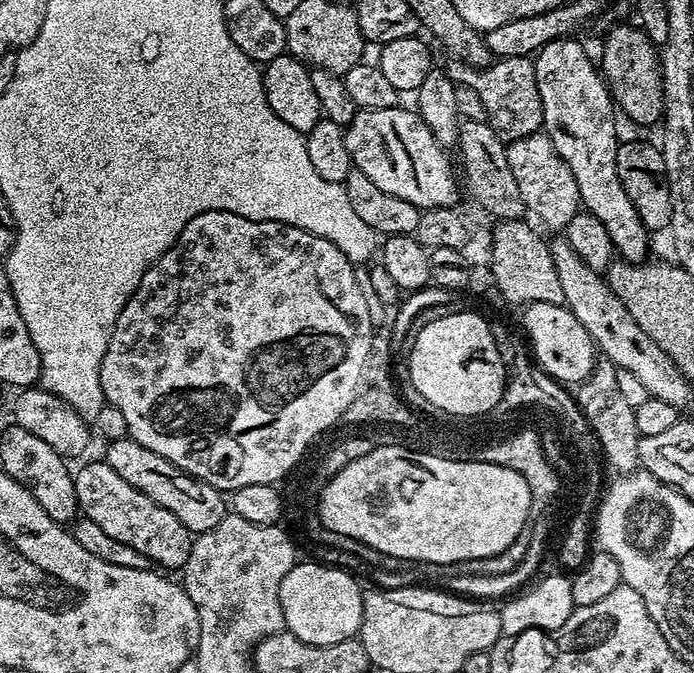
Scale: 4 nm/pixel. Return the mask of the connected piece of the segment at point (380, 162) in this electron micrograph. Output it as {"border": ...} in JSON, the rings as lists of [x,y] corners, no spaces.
{"border":[[[404,106],[395,108],[387,108],[386,110],[360,110],[357,111],[356,117],[350,121],[344,128],[344,137],[346,138],[346,150],[350,150],[350,158],[354,167],[362,170],[362,174],[366,174],[366,178],[371,178],[381,190],[386,190],[386,194],[394,194],[394,198],[406,198],[406,202],[410,202],[415,208],[451,208],[457,202],[456,200],[456,176],[452,173],[452,164],[448,161],[449,154],[446,148],[437,142],[435,134],[423,123],[415,111],[407,112]]]}

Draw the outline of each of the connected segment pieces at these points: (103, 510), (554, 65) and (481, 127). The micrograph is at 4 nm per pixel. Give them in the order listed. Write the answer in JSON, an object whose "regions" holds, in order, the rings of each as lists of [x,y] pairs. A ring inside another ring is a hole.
{"regions":[[[[103,462],[84,464],[74,472],[76,481],[76,503],[79,511],[90,522],[98,522],[110,538],[118,542],[126,542],[126,546],[134,546],[138,554],[145,556],[153,565],[164,568],[183,569],[184,563],[190,558],[190,550],[194,539],[193,533],[188,531],[170,510],[162,510],[146,494],[134,490],[130,482],[118,478],[114,470]],[[164,567],[164,568],[163,568]]],[[[574,39],[550,41],[535,53],[538,94],[544,111],[543,131],[554,142],[554,150],[558,150],[566,166],[570,166],[570,174],[578,182],[581,205],[606,226],[619,259],[640,262],[649,255],[650,233],[642,218],[638,218],[638,210],[634,210],[630,198],[626,198],[626,190],[622,190],[616,173],[617,113],[612,94],[593,57],[591,60],[587,50]]],[[[464,120],[459,125],[457,150],[460,150],[466,182],[471,192],[500,220],[519,220],[526,212],[517,179],[511,173],[508,151],[495,127],[487,121]]]]}

